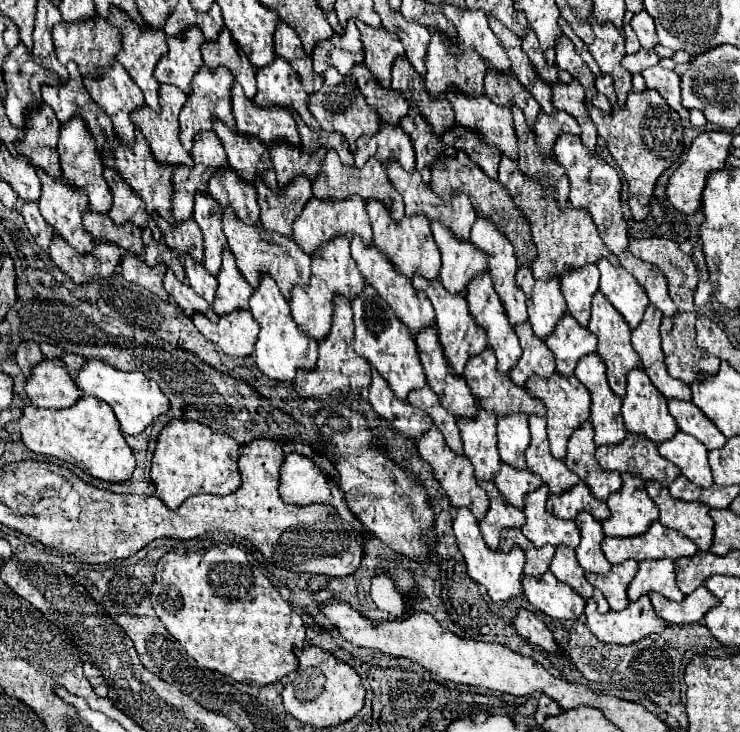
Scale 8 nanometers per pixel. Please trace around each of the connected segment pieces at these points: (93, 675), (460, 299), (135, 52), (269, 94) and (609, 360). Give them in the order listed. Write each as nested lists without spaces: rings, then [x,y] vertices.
[[[84,664],[84,676],[88,678],[88,682],[90,682],[92,686],[98,686],[98,684],[104,684],[104,678],[102,678],[100,670],[98,670],[96,666],[92,666],[92,664]]]
[[[414,276],[412,278],[412,284],[416,284],[416,292],[424,292],[428,296],[428,300],[432,302],[434,306],[434,312],[436,312],[436,330],[438,330],[438,340],[440,340],[440,346],[444,350],[444,356],[446,356],[446,362],[448,366],[452,368],[452,372],[456,376],[462,376],[464,372],[464,364],[468,362],[468,358],[472,356],[478,356],[480,352],[484,352],[488,348],[488,342],[486,342],[486,336],[484,336],[484,330],[480,326],[476,326],[476,322],[472,320],[470,312],[468,312],[468,304],[466,304],[466,298],[462,294],[450,294],[442,284],[440,280],[424,280],[420,276]]]
[[[112,10],[108,20],[120,28],[120,34],[122,34],[122,50],[120,54],[116,56],[116,60],[126,68],[126,72],[130,74],[130,78],[138,84],[138,88],[144,92],[144,100],[146,100],[146,106],[150,106],[152,110],[160,110],[160,104],[158,104],[158,88],[160,84],[156,82],[156,78],[152,76],[154,72],[154,66],[156,62],[160,60],[160,56],[164,56],[164,52],[168,52],[168,46],[166,46],[166,34],[162,30],[156,30],[156,28],[148,28],[146,32],[140,30],[140,26],[136,22],[130,20],[130,16],[126,16],[124,12],[120,10]]]
[[[276,58],[270,66],[256,72],[258,94],[254,102],[262,108],[282,106],[298,112],[298,116],[308,116],[308,94],[304,92],[300,78],[290,68],[288,62]]]
[[[598,292],[592,300],[592,318],[590,318],[588,330],[598,338],[598,356],[606,364],[608,384],[610,384],[612,392],[618,398],[622,398],[626,394],[626,376],[632,368],[640,366],[640,358],[638,358],[638,354],[634,352],[634,348],[630,344],[630,326],[622,320],[618,310],[604,298],[602,292]]]

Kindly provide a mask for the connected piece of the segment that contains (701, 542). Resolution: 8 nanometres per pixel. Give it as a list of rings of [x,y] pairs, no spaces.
[[[648,482],[646,490],[660,510],[660,524],[682,532],[702,552],[710,550],[714,540],[714,522],[708,514],[710,508],[706,504],[676,500],[668,494],[668,488],[662,488],[656,482]]]

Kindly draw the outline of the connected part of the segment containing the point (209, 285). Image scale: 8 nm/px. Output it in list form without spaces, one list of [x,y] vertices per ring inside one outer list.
[[[184,256],[184,270],[186,270],[186,276],[188,276],[188,284],[190,288],[202,296],[208,304],[212,304],[214,296],[216,296],[216,288],[218,288],[218,282],[214,276],[210,276],[206,272],[206,268],[198,262],[194,262],[190,256]]]

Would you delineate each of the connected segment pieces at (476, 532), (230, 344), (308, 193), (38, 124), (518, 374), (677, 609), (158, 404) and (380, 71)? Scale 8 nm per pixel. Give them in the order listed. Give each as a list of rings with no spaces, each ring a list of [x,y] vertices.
[[[458,508],[456,518],[454,518],[454,536],[458,542],[458,550],[464,556],[468,576],[488,590],[488,596],[492,598],[492,602],[506,602],[510,598],[522,596],[522,568],[524,568],[526,560],[524,560],[524,552],[520,548],[512,548],[508,554],[504,554],[500,550],[496,550],[496,552],[490,550],[482,540],[478,520],[472,516],[472,512],[468,508]]]
[[[236,310],[220,318],[220,322],[210,322],[202,314],[194,314],[194,326],[214,342],[228,356],[250,356],[258,340],[258,324],[248,310]]]
[[[298,176],[288,188],[280,190],[278,196],[258,178],[256,192],[262,210],[262,226],[268,232],[280,232],[282,236],[292,234],[292,224],[296,216],[300,216],[304,204],[312,198],[312,186],[306,176]]]
[[[44,106],[40,112],[28,114],[26,136],[22,142],[16,142],[16,152],[24,154],[34,168],[42,168],[52,178],[60,176],[60,156],[58,156],[58,136],[60,122],[52,108]]]
[[[520,324],[514,328],[520,346],[522,346],[522,358],[518,360],[518,364],[512,368],[512,372],[508,374],[510,380],[516,386],[524,386],[524,382],[530,376],[540,376],[540,378],[548,378],[554,374],[556,364],[554,364],[554,356],[548,350],[548,346],[544,344],[544,340],[536,338],[532,334],[530,324]]]
[[[704,586],[688,594],[682,602],[672,602],[656,592],[650,592],[650,602],[654,612],[668,624],[694,624],[704,618],[704,614],[718,604],[718,598],[710,594]]]
[[[96,358],[86,360],[86,364],[74,374],[74,380],[84,394],[96,396],[98,400],[104,400],[106,404],[110,404],[114,414],[118,416],[122,432],[130,436],[140,434],[146,426],[150,426],[160,414],[164,414],[170,408],[168,398],[164,396],[164,392],[158,388],[154,380],[148,380],[140,372],[120,372]]]
[[[356,22],[360,34],[362,34],[362,46],[364,46],[364,64],[368,66],[374,80],[378,80],[380,86],[386,90],[390,88],[390,72],[396,58],[404,58],[404,46],[400,44],[396,34],[386,32],[384,28],[370,28],[362,22]]]

